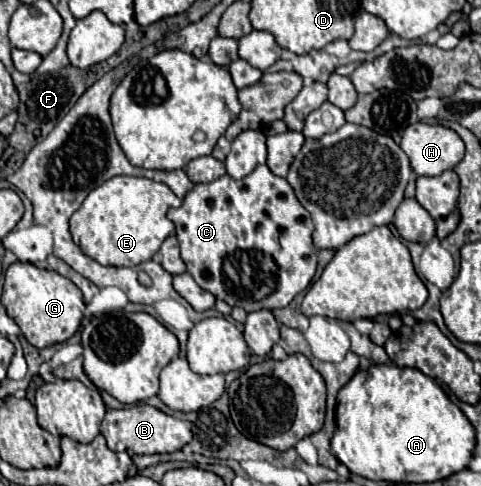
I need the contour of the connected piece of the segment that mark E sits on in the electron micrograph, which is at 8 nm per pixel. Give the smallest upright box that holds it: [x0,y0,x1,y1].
[71,175,181,267]

